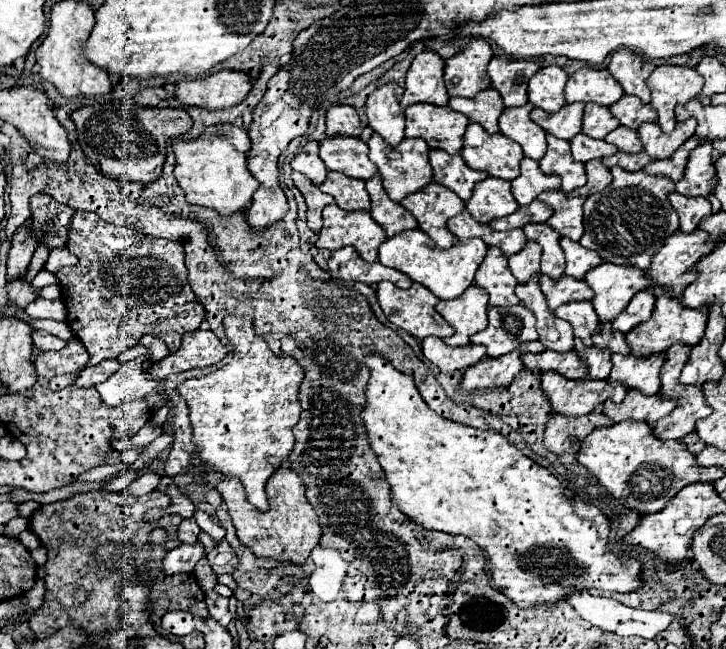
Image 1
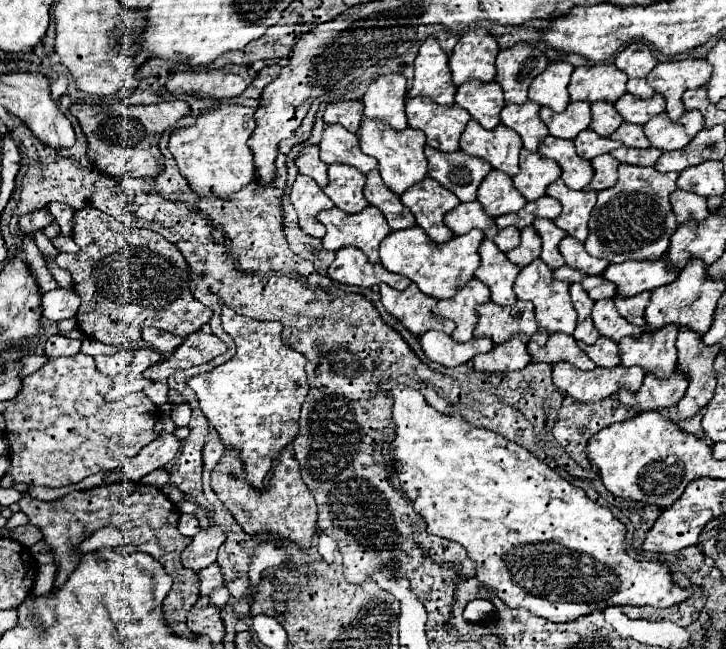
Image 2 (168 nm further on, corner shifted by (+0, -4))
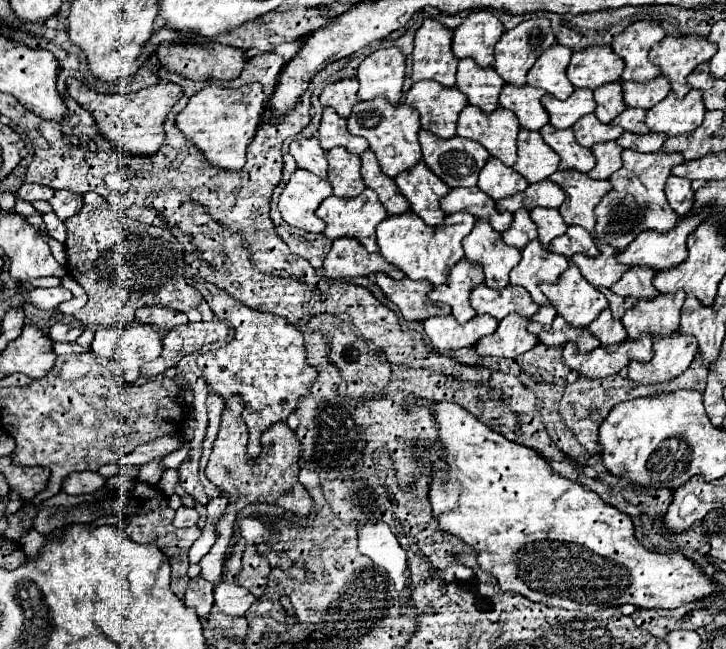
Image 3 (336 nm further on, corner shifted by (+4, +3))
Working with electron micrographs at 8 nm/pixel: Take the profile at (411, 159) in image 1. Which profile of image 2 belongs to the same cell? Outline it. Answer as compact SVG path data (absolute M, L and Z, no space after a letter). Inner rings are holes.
M365 118L357 130L357 136L359 136L359 148L363 150L363 154L369 154L377 160L377 168L383 176L383 182L395 194L403 194L405 188L421 182L427 176L427 160L423 154L425 134L421 130L409 126L405 130L393 130L383 120Z

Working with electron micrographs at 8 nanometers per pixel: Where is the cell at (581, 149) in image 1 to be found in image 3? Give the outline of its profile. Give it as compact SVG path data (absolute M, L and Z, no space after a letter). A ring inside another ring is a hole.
M593 113L581 117L575 125L573 125L573 133L579 145L583 147L593 147L595 143L607 143L607 141L615 141L623 129L621 127L613 127L613 125L605 125L601 123Z

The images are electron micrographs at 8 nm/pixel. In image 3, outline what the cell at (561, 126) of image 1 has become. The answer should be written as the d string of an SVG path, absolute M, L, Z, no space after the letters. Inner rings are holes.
M575 89L565 101L559 101L553 95L543 95L541 105L549 113L549 123L557 129L569 129L577 119L595 111L591 89Z

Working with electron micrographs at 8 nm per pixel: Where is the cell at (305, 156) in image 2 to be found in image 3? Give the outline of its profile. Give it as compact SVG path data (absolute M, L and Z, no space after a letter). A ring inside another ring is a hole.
M309 137L309 139L295 139L289 145L293 159L297 161L297 165L301 169L307 169L319 177L327 175L327 159L325 159L325 151L319 147L317 137Z

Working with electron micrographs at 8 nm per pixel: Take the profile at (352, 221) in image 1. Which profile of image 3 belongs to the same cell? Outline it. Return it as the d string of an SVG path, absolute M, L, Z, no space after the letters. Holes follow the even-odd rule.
M365 189L361 195L353 197L353 199L341 199L341 197L327 197L319 209L317 209L317 217L325 221L325 231L323 235L329 239L337 239L337 237L355 237L369 253L375 253L379 247L375 243L375 227L387 219L387 211L381 205L381 201L377 199L377 193L371 189Z

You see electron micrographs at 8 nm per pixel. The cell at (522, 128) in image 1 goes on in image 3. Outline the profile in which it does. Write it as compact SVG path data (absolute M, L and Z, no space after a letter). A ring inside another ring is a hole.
M505 85L499 97L499 105L513 111L523 129L539 131L543 125L549 123L549 115L539 103L543 95L545 95L543 89L535 89L527 85L525 87Z

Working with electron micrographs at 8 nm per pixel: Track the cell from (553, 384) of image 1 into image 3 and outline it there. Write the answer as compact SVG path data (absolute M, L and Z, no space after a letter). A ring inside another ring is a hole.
M643 335L639 341L627 339L621 345L597 347L589 353L579 353L573 343L567 343L563 347L563 363L571 367L571 371L577 371L589 379L605 379L609 375L617 375L631 363L631 355L635 355L635 361L647 363L653 355L651 337Z

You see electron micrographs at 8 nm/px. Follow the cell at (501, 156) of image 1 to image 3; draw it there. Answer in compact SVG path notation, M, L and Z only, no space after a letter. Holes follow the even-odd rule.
M467 105L457 121L459 137L483 143L493 157L511 167L517 161L517 133L517 117L503 107L497 107L493 113L483 113L475 105Z

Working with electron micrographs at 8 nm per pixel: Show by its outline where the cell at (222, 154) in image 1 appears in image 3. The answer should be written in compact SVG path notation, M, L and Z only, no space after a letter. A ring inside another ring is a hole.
M249 83L249 101L239 89L207 85L193 95L187 107L177 115L177 129L203 153L205 161L223 171L241 171L245 165L247 147L251 145L255 131L265 109L265 95L259 83Z

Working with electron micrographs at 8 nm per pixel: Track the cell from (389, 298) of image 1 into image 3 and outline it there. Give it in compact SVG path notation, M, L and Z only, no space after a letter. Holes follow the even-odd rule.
M377 273L375 277L377 277L377 287L387 295L389 301L393 301L399 307L401 315L407 321L425 321L429 317L449 315L447 307L429 301L427 293L433 289L429 281L411 281L407 277L395 281L385 273Z

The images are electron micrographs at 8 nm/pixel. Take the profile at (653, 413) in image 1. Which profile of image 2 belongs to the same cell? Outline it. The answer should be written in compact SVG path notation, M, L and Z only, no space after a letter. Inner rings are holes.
M675 368L669 378L657 378L653 372L649 372L637 392L619 390L619 400L627 406L635 406L639 412L657 410L669 416L667 408L685 396L687 386L687 374L679 368Z

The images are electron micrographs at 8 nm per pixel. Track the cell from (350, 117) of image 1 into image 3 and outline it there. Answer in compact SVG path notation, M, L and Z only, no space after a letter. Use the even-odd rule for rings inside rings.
M343 79L343 81L327 85L321 91L319 101L323 107L333 107L341 117L347 119L351 115L353 105L359 101L357 89L359 89L357 79Z

